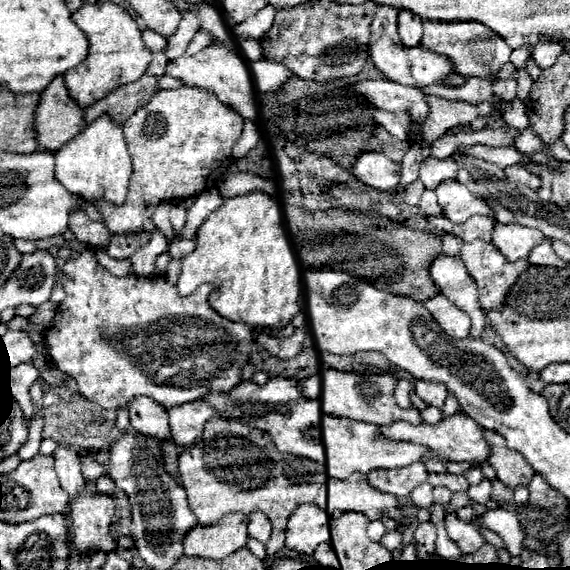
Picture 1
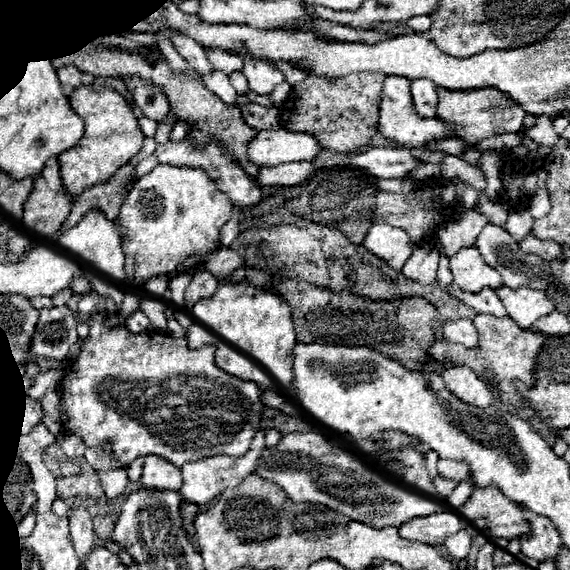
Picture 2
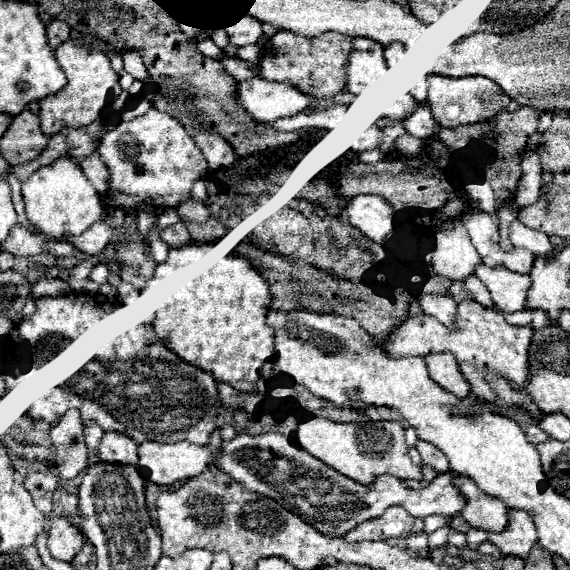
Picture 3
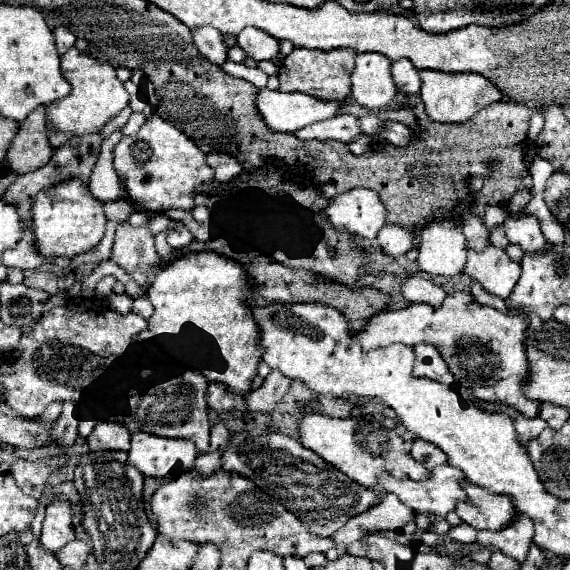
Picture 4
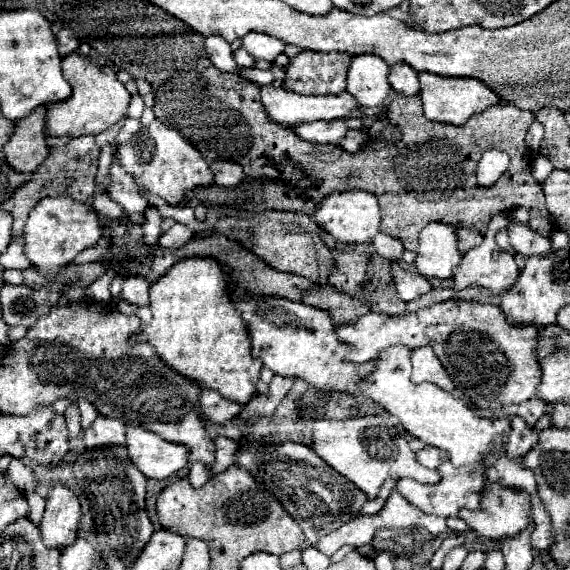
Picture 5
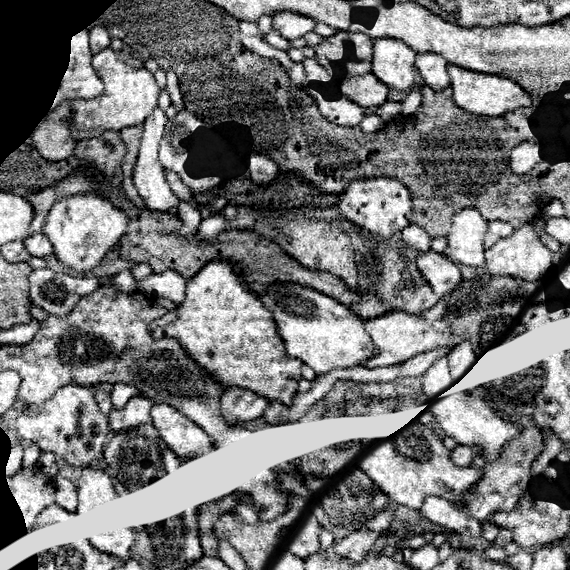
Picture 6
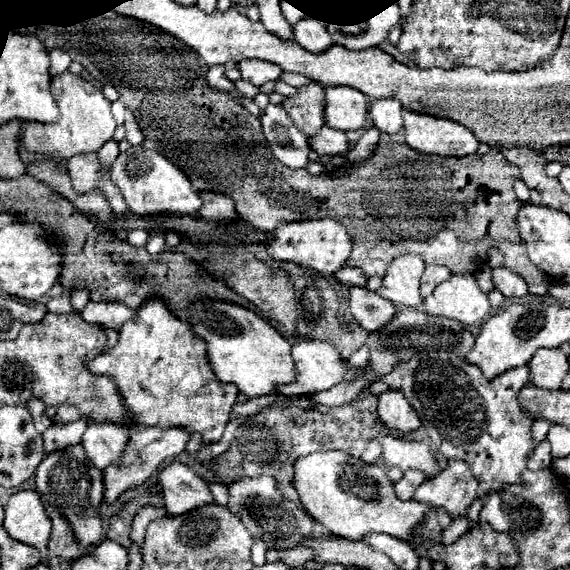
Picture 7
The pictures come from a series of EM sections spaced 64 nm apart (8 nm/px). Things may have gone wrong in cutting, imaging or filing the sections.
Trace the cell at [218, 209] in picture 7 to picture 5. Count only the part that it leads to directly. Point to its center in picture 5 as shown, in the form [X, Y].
[228, 174]

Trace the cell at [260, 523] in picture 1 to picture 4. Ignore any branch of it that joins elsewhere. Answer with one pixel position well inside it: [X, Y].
[203, 568]

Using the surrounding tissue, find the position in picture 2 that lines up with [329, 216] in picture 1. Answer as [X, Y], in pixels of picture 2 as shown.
[347, 288]

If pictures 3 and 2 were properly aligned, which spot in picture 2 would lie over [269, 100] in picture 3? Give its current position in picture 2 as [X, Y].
[295, 149]

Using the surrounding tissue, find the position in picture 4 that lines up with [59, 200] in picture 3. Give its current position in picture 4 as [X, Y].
[70, 212]

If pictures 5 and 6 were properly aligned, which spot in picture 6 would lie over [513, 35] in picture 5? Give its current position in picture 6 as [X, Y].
[547, 30]

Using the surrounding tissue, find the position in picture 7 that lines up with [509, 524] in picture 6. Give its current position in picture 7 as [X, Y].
[440, 557]

